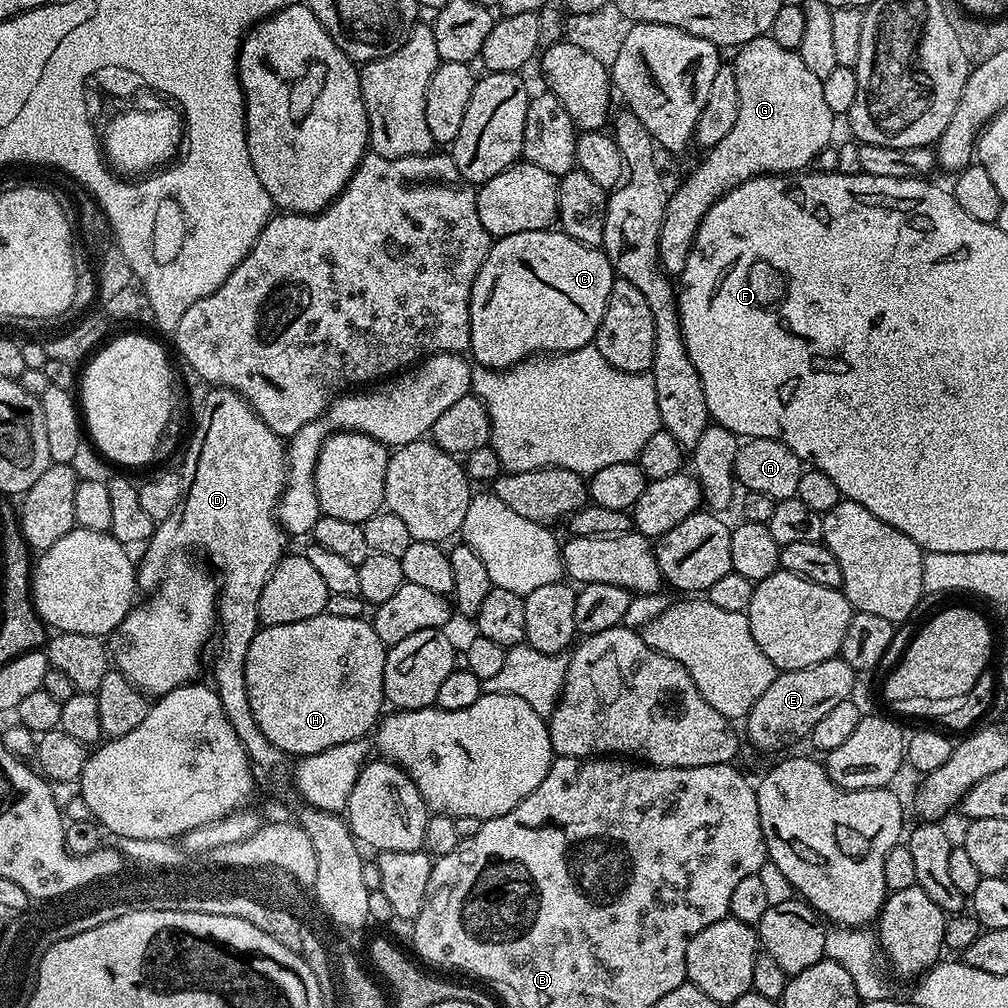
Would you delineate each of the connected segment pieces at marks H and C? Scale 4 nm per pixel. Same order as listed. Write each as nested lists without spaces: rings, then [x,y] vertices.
[[[321,614],[302,622],[261,627],[246,650],[244,663],[250,710],[254,710],[258,730],[262,730],[278,750],[292,758],[359,741],[364,738],[360,736],[373,731],[382,716],[380,707],[386,704],[382,682],[385,655],[386,645],[380,641],[371,623],[359,616],[338,618]]]
[[[530,230],[499,237],[489,248],[470,294],[471,359],[476,359],[479,367],[503,370],[537,354],[589,347],[596,339],[613,279],[613,261],[603,250],[586,246],[559,230]]]

